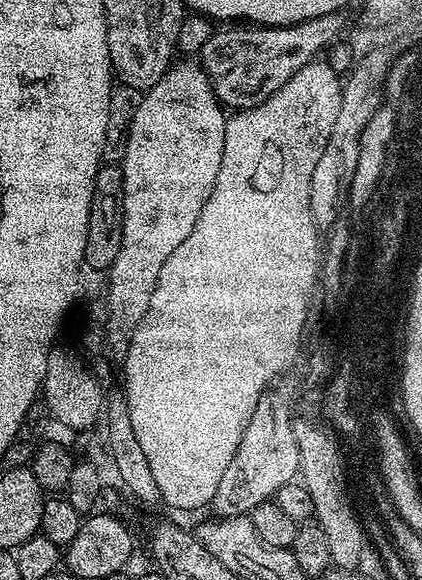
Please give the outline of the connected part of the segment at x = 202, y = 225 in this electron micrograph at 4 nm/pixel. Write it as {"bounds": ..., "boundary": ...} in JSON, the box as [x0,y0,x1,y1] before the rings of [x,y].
{"bounds":[121,59,340,509],"boundary":[[[317,59],[307,66],[303,67],[284,86],[282,86],[277,92],[272,94],[271,97],[265,99],[260,105],[252,107],[252,109],[241,109],[235,112],[232,112],[230,116],[226,118],[227,126],[225,127],[225,145],[224,145],[224,154],[221,157],[220,170],[217,172],[216,183],[213,185],[212,194],[209,195],[208,202],[205,203],[204,207],[201,209],[200,218],[197,219],[196,226],[193,227],[193,231],[189,232],[188,238],[181,243],[181,247],[177,247],[175,251],[168,257],[168,263],[166,268],[163,269],[162,281],[159,281],[159,287],[156,289],[154,295],[154,301],[151,301],[151,310],[147,314],[146,320],[143,321],[142,326],[138,329],[138,333],[135,334],[134,344],[131,346],[131,353],[121,362],[121,368],[123,368],[123,385],[122,388],[125,390],[125,396],[127,398],[127,410],[129,411],[129,419],[133,423],[133,431],[137,435],[137,443],[141,443],[141,451],[145,451],[145,459],[149,459],[149,471],[153,471],[153,479],[157,483],[159,488],[159,495],[162,501],[162,504],[165,506],[172,505],[175,509],[199,509],[202,507],[210,506],[213,495],[217,491],[217,483],[221,483],[221,475],[225,475],[225,469],[229,465],[230,460],[236,457],[235,452],[239,447],[239,443],[242,439],[243,432],[245,427],[249,423],[249,419],[253,415],[253,411],[257,403],[263,394],[268,390],[271,380],[278,375],[279,372],[284,372],[286,364],[291,362],[291,352],[292,349],[289,347],[283,347],[281,341],[277,341],[275,345],[271,345],[271,341],[267,339],[269,331],[289,331],[289,329],[299,329],[299,321],[303,321],[303,313],[307,309],[307,304],[309,303],[309,290],[311,289],[311,276],[317,272],[317,254],[315,251],[315,233],[311,233],[311,217],[307,217],[307,197],[305,199],[295,199],[289,201],[291,197],[281,197],[281,167],[287,167],[283,171],[291,171],[291,149],[322,149],[323,141],[329,139],[336,132],[335,125],[340,124],[338,117],[338,111],[327,111],[327,87],[325,87],[326,82],[326,72],[328,69],[325,69],[322,66],[322,60]]]}

